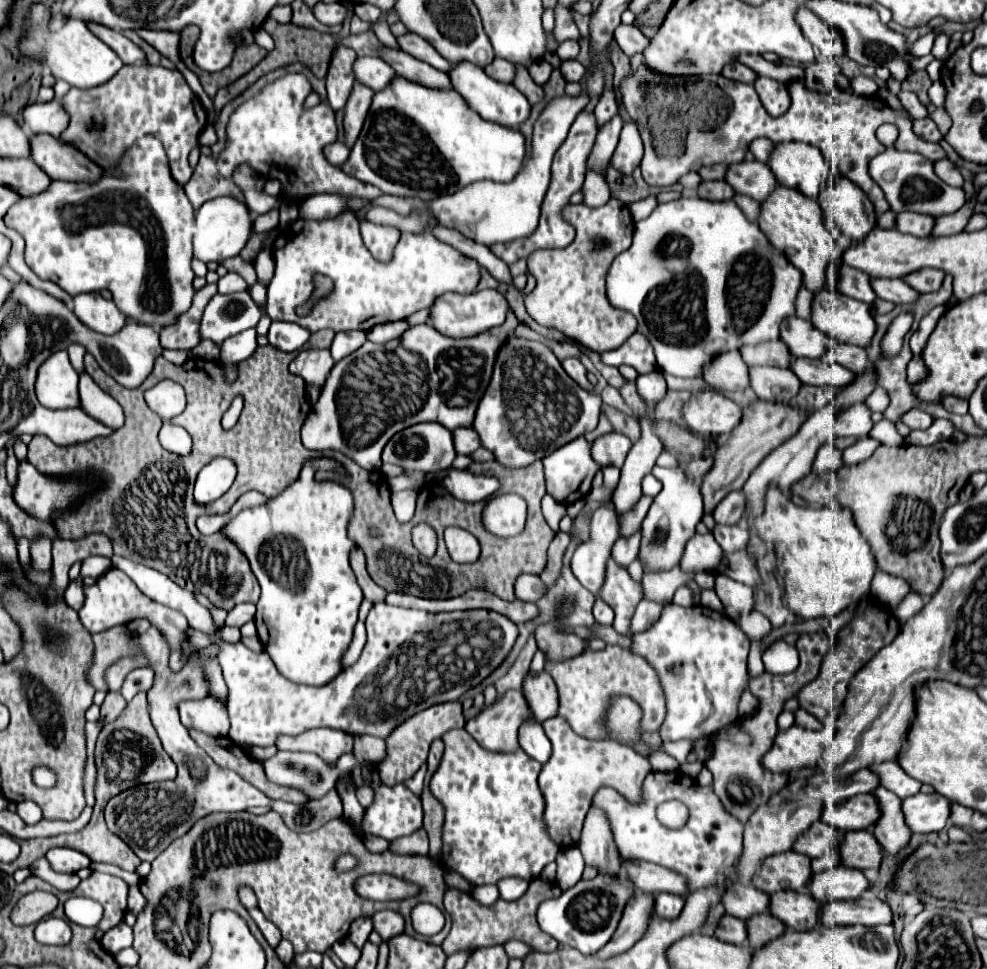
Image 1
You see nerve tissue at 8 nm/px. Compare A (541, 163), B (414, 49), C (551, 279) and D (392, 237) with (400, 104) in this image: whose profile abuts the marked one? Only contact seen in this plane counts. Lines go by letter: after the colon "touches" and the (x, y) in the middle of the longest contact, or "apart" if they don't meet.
A: touches (477, 181)
B: apart
C: apart
D: apart

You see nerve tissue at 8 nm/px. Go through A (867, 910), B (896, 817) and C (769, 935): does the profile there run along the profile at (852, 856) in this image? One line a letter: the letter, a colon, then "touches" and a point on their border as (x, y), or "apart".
A: apart
B: touches (877, 840)
C: apart

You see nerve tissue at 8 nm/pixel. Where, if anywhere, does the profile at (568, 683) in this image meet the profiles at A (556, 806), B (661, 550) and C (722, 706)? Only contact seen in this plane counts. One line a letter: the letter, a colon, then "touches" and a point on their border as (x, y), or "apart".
A: touches (580, 734)
B: apart
C: touches (659, 680)

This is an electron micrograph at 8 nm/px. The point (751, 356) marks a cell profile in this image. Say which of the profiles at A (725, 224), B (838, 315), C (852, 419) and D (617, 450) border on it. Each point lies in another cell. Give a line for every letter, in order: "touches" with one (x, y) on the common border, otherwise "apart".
A: touches (759, 344)
B: apart
C: apart
D: apart

